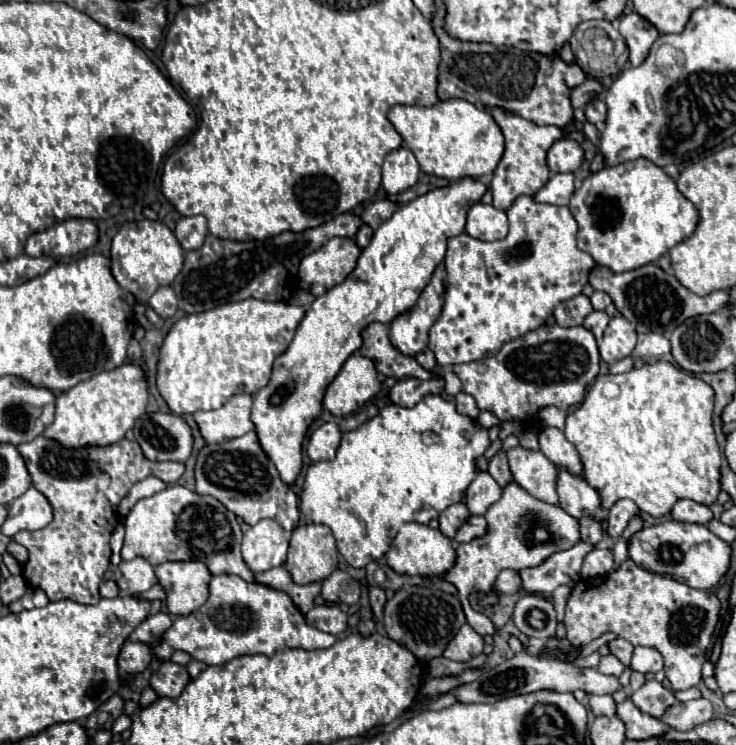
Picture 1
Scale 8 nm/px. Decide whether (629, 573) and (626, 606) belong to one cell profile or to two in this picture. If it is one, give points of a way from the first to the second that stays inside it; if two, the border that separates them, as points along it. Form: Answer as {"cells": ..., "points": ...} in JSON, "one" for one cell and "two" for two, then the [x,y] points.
{"cells":"one","points":[[628,590]]}

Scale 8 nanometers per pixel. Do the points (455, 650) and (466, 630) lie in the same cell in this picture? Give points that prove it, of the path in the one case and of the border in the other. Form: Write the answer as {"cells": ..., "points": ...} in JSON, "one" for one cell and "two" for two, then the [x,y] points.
{"cells":"one","points":[[466,641]]}

